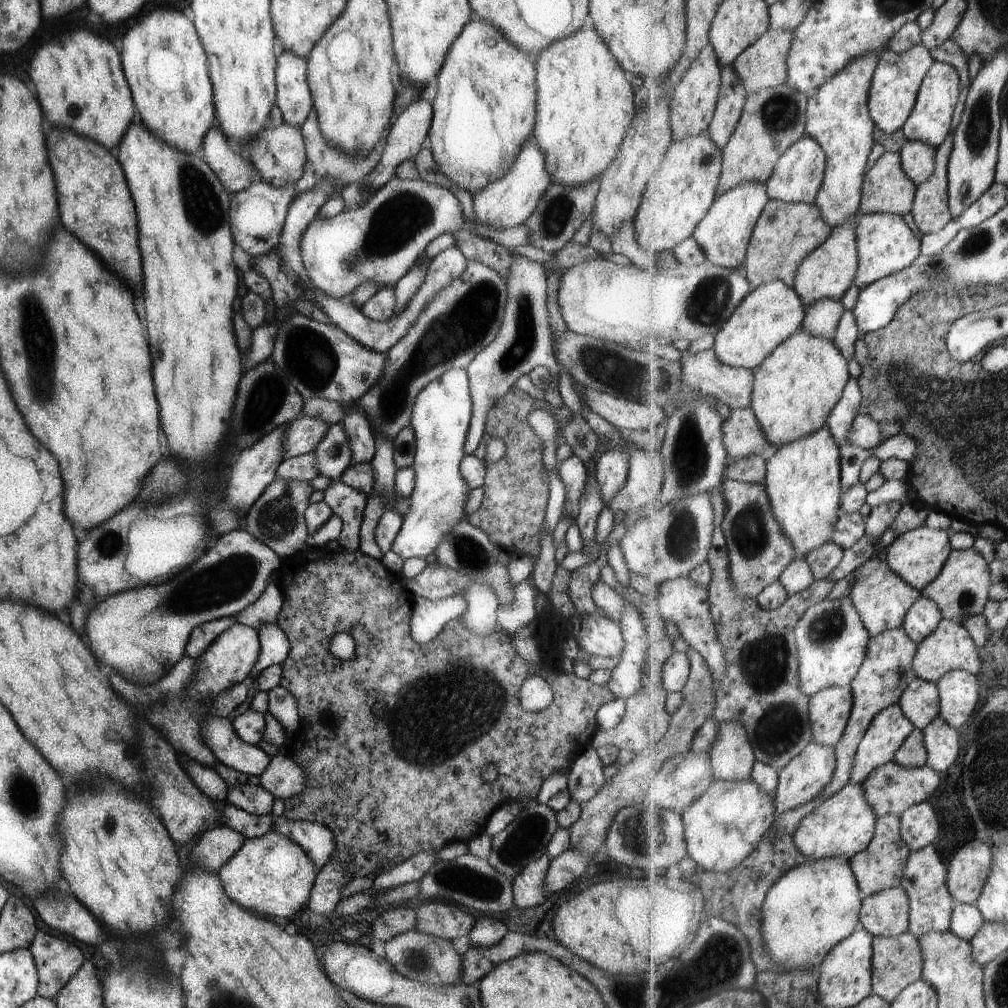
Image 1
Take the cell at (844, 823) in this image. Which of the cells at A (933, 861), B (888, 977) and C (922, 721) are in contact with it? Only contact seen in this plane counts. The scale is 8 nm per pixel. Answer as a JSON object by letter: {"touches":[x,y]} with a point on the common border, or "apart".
{"A":"apart","B":"apart","C":"apart"}

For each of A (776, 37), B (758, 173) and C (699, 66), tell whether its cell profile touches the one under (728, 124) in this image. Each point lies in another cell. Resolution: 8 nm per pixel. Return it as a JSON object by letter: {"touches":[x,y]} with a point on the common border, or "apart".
{"A":{"touches":[739,80]},"B":{"touches":[736,123]},"C":{"touches":[718,99]}}

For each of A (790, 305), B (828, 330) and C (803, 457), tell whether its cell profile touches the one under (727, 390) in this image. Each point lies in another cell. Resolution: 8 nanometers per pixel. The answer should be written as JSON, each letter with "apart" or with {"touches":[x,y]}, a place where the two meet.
{"A":{"touches":[729,365]},"B":"apart","C":"apart"}

